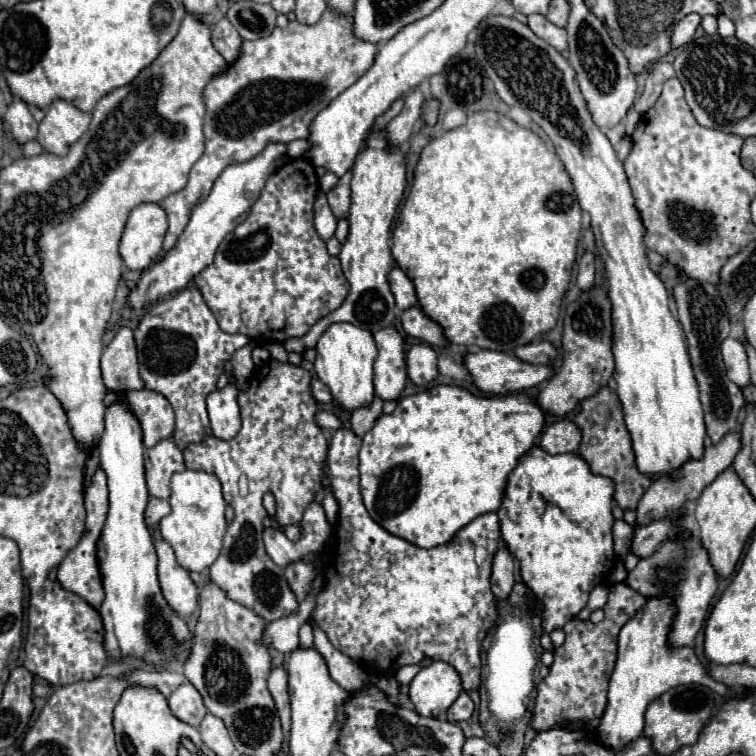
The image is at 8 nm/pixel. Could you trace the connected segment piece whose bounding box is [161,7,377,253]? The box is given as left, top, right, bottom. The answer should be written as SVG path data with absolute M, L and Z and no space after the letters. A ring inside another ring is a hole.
M327 7L315 25L289 21L285 29L277 27L267 39L243 41L241 57L203 91L207 105L205 153L193 165L187 187L161 201L169 217L163 251L167 253L175 247L193 207L209 195L215 179L227 165L255 157L267 143L305 139L311 119L373 65L375 53L375 43L355 37L353 17L331 7Z

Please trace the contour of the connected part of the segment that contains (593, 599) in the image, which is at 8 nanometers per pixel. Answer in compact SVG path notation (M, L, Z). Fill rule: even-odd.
M607 585L595 587L595 589L591 591L591 595L589 595L589 601L587 601L585 609L583 609L577 617L579 617L579 619L587 619L587 617L591 615L591 611L601 609L601 607L607 603L607 595L609 595L609 587L607 587Z

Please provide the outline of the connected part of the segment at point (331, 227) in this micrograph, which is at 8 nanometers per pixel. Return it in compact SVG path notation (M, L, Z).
M319 191L317 201L315 201L315 229L323 241L331 239L337 227L337 217L331 213L327 197L323 191Z

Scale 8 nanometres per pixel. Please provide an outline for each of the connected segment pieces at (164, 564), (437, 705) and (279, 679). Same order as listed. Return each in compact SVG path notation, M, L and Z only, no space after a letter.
M155 541L159 557L159 585L165 601L179 617L189 617L197 609L197 587L189 571L175 561L175 553L167 541Z
M433 661L409 683L409 699L419 715L441 717L453 705L461 689L457 671L449 663Z
M273 669L269 675L269 691L277 703L277 713L281 717L283 735L289 735L291 729L291 707L289 707L289 693L287 693L287 671Z

